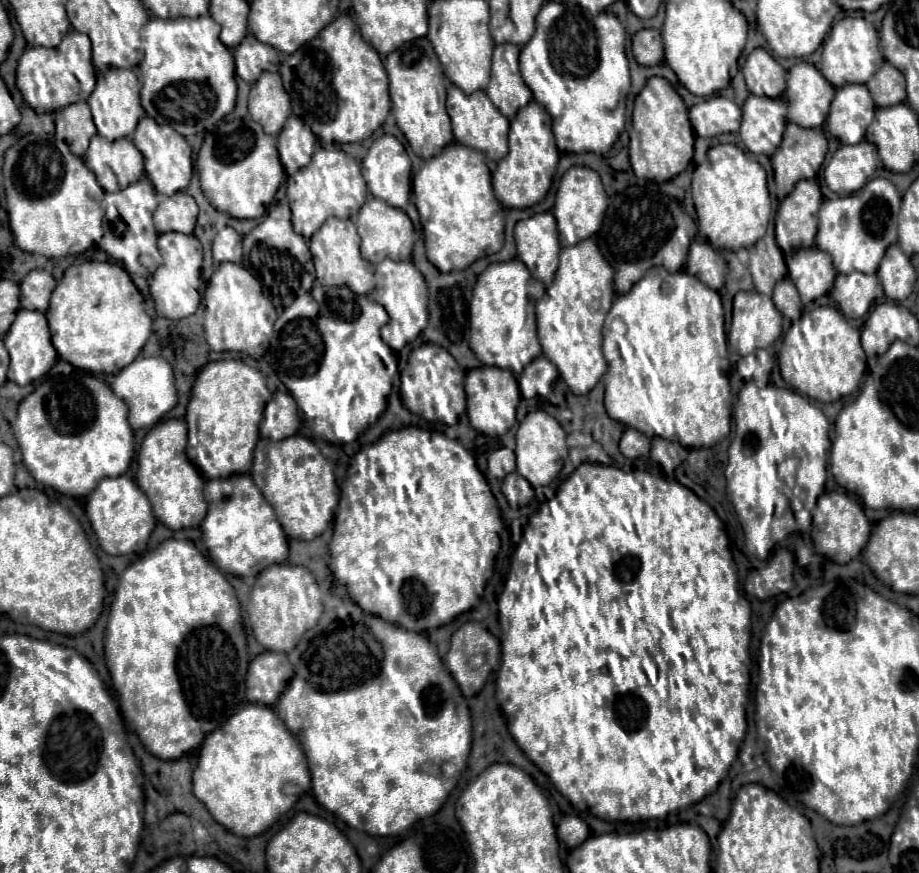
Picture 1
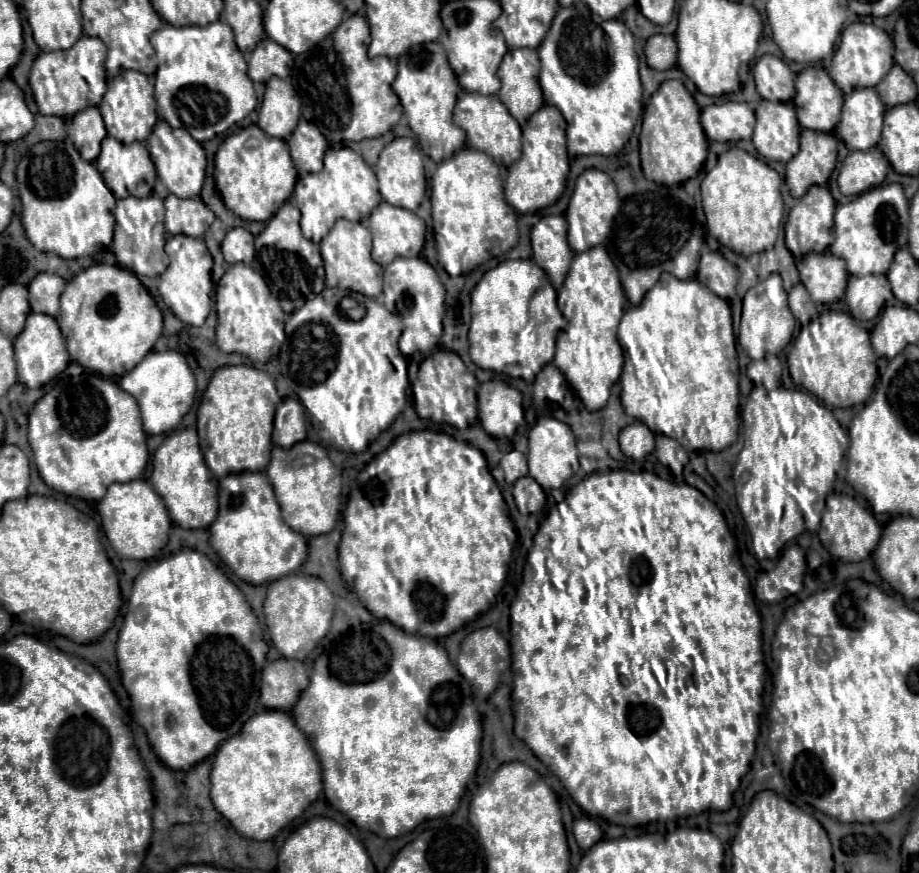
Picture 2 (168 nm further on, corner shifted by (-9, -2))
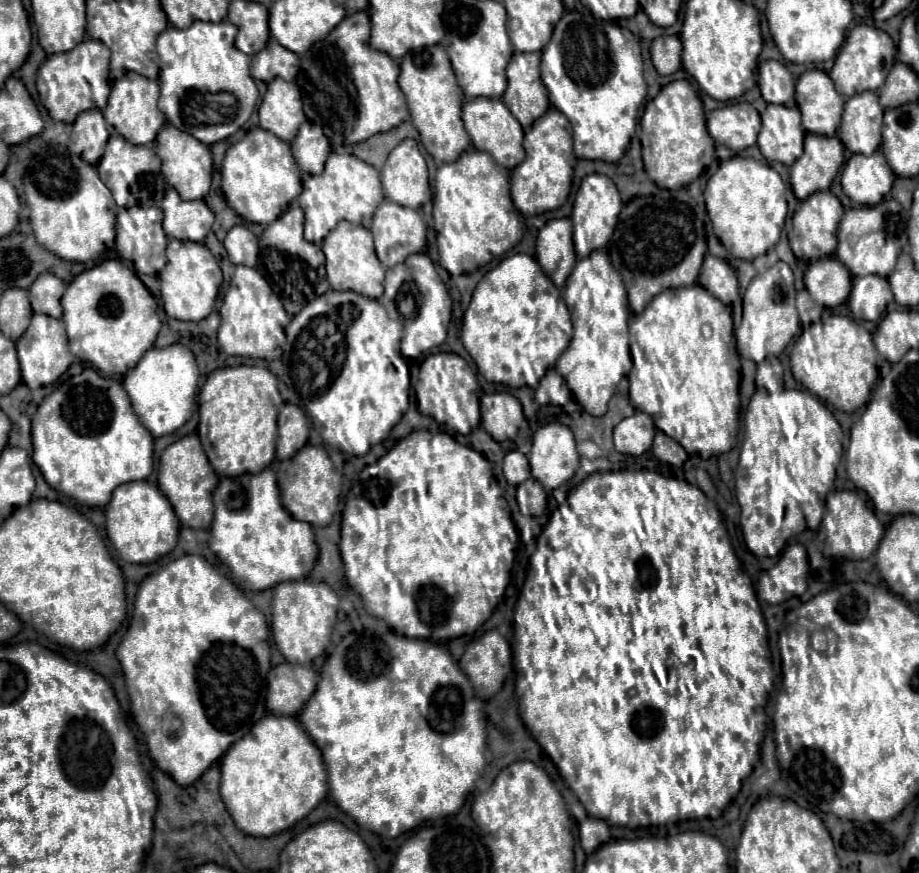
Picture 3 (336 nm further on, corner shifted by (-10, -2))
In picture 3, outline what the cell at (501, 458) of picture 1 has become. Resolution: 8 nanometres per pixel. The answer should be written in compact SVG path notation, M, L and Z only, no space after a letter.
M509 451L503 461L503 473L505 473L505 479L509 485L519 485L519 483L527 481L531 477L527 457L519 451Z

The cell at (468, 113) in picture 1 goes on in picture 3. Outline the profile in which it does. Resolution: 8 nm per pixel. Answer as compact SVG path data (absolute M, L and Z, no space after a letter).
M477 97L463 105L463 123L465 129L479 151L487 151L501 167L515 169L525 153L523 153L523 129L515 117L511 117L511 111L503 105L501 99L489 99L489 97Z

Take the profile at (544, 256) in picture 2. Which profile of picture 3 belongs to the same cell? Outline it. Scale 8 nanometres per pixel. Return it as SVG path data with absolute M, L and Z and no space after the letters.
M551 219L543 225L537 237L535 257L557 289L563 289L577 261L571 233L573 229L569 219Z

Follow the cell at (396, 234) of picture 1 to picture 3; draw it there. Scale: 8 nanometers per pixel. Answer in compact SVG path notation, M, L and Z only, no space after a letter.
M383 201L379 205L379 209L375 211L373 217L373 225L371 225L371 233L375 237L375 249L377 249L377 257L385 267L393 267L397 263L403 263L407 259L407 255L411 253L419 253L425 245L425 221L419 217L417 211L391 203L391 201Z

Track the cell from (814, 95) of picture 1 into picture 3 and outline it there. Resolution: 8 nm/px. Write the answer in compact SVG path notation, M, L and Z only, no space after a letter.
M809 69L797 79L797 105L803 113L805 131L825 137L837 133L845 99L835 91L825 71Z

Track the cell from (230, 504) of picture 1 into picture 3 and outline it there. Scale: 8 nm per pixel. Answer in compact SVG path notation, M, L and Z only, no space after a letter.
M263 469L263 473L257 475L221 479L219 487L215 489L215 519L211 525L209 547L231 569L235 583L243 591L263 591L283 581L303 579L311 573L319 555L311 525L293 519L285 511L281 503L281 489L277 485L277 475L273 469Z

